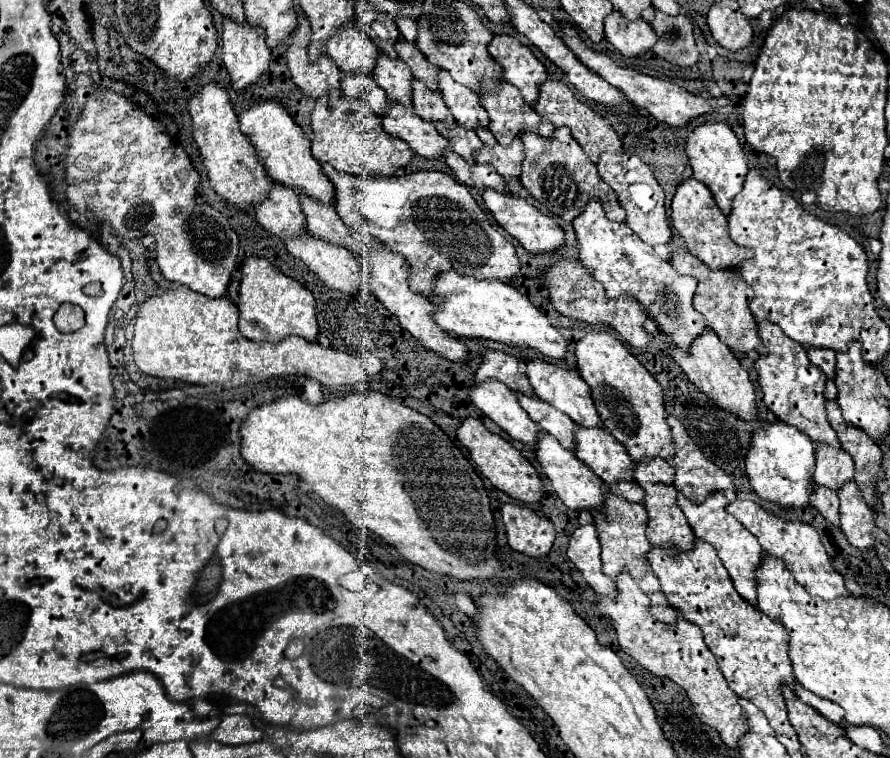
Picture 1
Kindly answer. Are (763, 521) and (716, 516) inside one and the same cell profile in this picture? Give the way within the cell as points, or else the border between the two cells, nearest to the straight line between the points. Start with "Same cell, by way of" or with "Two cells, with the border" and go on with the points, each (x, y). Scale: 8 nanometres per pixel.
Two cells, with the border (729, 504), (726, 507), (726, 511), (733, 515), (758, 539), (758, 543), (762, 546), (763, 554)

